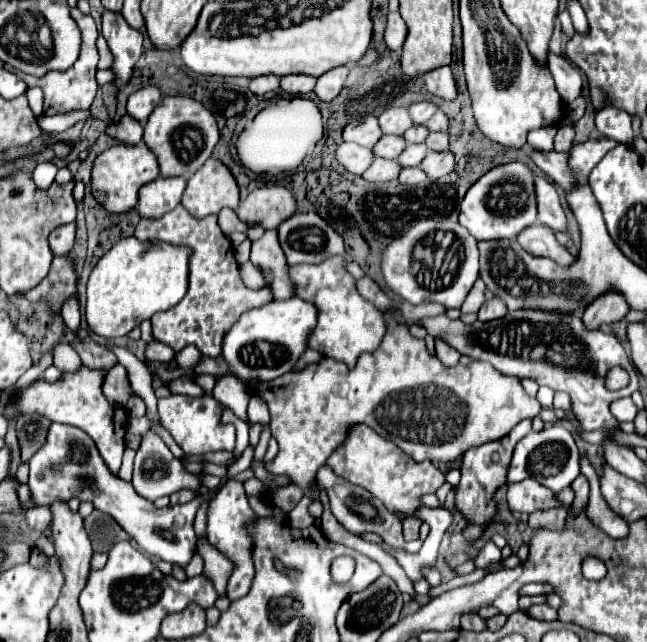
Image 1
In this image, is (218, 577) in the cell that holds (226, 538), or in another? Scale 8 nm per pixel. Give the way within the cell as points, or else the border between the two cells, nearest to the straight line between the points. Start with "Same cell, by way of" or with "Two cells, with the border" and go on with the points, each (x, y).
Two cells, with the border (205, 537), (211, 546), (214, 546), (234, 564), (227, 584), (226, 597)

